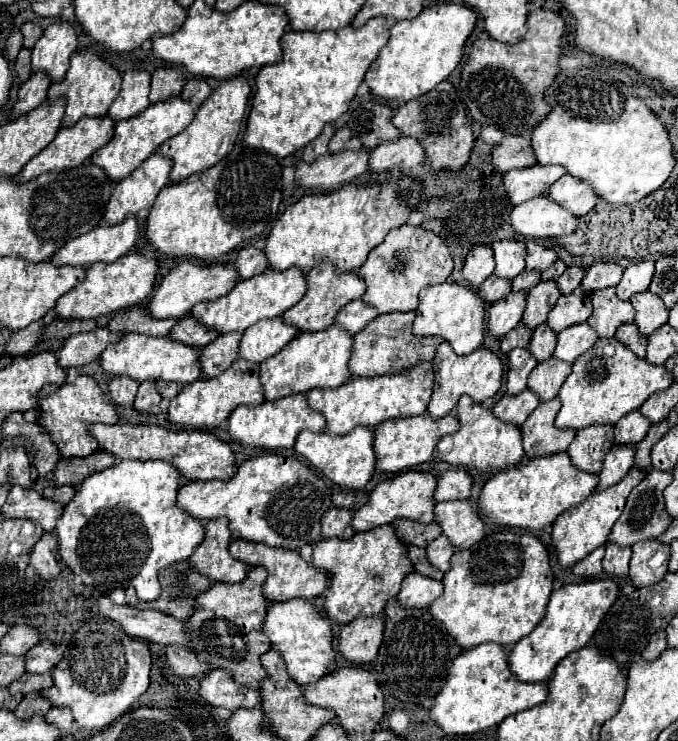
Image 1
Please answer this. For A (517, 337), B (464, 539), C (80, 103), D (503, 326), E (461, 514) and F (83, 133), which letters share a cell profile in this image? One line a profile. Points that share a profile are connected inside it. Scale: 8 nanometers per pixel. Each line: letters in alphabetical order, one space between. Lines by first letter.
A
B E
C
D
F

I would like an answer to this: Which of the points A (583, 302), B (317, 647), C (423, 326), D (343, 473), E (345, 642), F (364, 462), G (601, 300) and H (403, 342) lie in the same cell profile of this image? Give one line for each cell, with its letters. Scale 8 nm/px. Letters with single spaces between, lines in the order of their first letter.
A
B
C
D F
E
G
H

